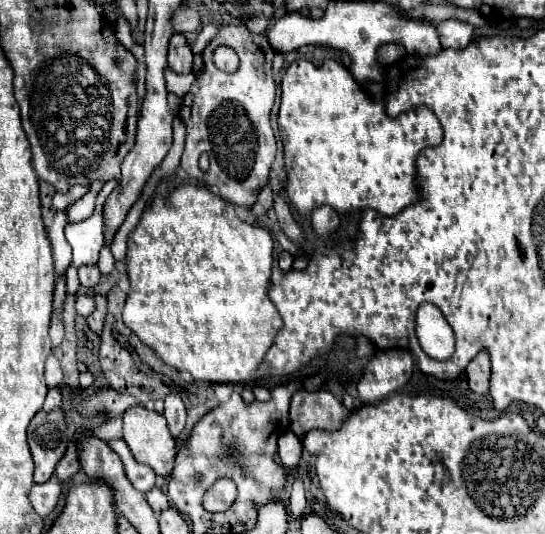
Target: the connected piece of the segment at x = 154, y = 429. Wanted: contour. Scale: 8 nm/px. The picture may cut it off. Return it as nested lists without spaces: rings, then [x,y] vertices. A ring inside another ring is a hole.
[[[131,406],[123,414],[123,438],[137,462],[147,464],[159,476],[171,474],[177,448],[163,414],[145,406]]]

